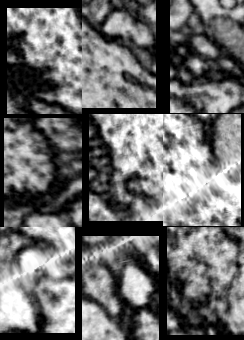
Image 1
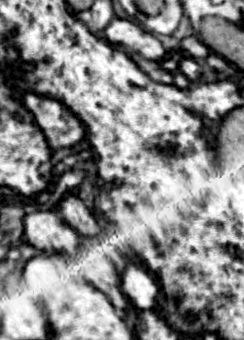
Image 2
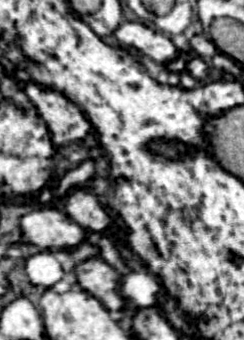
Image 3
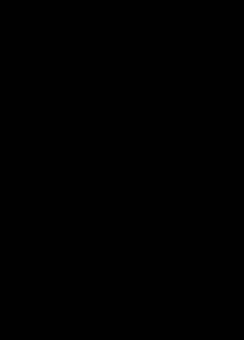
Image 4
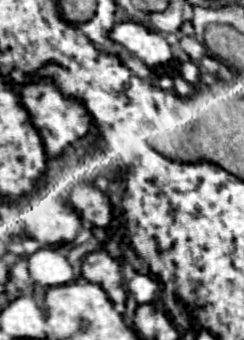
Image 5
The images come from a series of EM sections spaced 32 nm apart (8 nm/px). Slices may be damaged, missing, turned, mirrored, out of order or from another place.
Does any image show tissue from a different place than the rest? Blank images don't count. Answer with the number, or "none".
none

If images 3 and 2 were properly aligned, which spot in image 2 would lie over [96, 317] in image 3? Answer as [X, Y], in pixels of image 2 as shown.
[103, 308]

